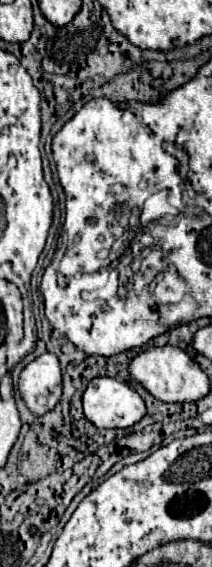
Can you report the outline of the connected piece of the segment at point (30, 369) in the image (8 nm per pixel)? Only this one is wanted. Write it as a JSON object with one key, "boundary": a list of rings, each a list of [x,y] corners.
{"boundary":[[[43,353],[19,375],[19,393],[33,415],[49,413],[61,397],[61,367],[55,355]]]}

